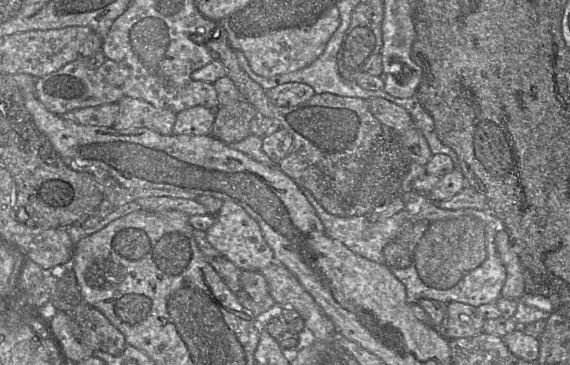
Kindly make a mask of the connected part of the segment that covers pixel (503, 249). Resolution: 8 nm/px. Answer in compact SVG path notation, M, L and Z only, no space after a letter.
M505 229L496 233L495 240L498 254L506 269L506 280L501 296L507 299L519 300L525 294L523 266L519 255L513 251L509 234Z

